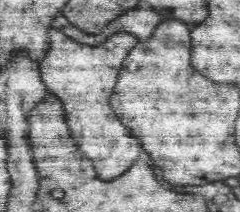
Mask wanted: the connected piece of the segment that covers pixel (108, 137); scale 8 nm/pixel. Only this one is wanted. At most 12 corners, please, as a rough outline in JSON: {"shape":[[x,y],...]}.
{"shape":[[49,28],[43,82],[91,160],[131,138],[109,96],[140,38],[91,46]]}

